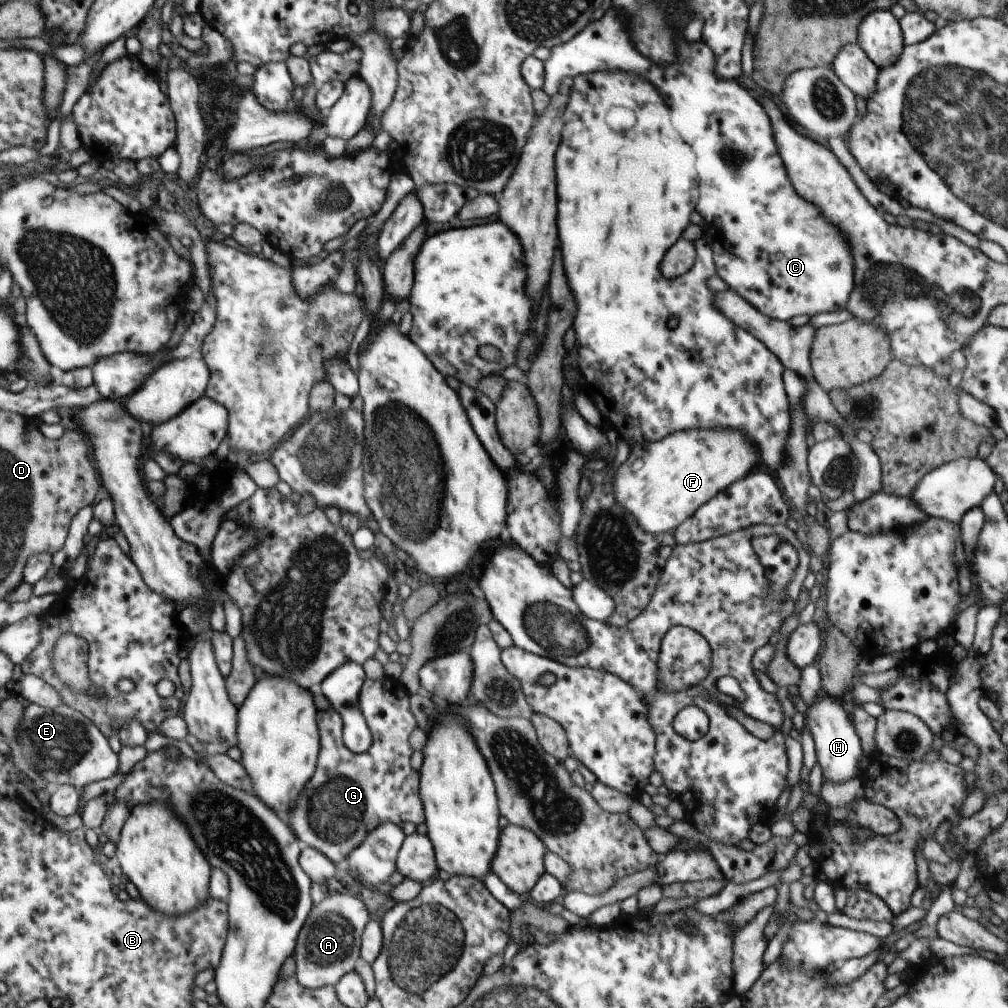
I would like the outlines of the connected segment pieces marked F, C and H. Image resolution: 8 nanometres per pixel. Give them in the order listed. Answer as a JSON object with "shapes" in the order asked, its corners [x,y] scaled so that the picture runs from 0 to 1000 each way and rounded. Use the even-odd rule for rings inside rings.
{"shapes":[[[[687,425],[679,429],[669,429],[657,437],[629,439],[622,456],[609,470],[608,487],[611,496],[628,511],[633,520],[645,530],[670,526],[685,514],[697,500],[705,497],[724,480],[742,472],[742,468],[754,458],[752,442],[732,427],[712,427],[712,425]]],[[[605,7],[599,15],[591,22],[585,22],[575,34],[571,34],[563,42],[555,44],[547,48],[546,58],[540,61],[541,78],[539,89],[547,97],[551,91],[554,91],[555,83],[558,77],[567,75],[569,77],[573,74],[580,74],[586,71],[593,70],[608,70],[616,69],[635,74],[638,78],[644,79],[657,97],[661,99],[661,103],[665,103],[665,111],[667,111],[667,123],[669,127],[675,131],[675,135],[688,148],[691,153],[691,170],[693,175],[693,186],[691,187],[691,195],[689,200],[689,208],[697,216],[697,224],[701,230],[702,238],[708,243],[707,257],[709,260],[709,270],[720,280],[723,287],[731,290],[735,295],[741,298],[746,304],[749,304],[758,313],[772,316],[775,318],[783,318],[788,313],[808,313],[814,310],[827,310],[840,306],[840,300],[843,296],[843,291],[847,288],[847,267],[848,256],[845,256],[846,250],[843,250],[843,244],[837,236],[837,232],[833,230],[833,226],[825,222],[813,210],[813,206],[806,202],[803,198],[792,194],[788,188],[785,179],[781,176],[780,168],[778,167],[777,159],[772,153],[772,148],[769,146],[769,139],[767,129],[765,126],[765,119],[757,108],[757,105],[742,92],[742,88],[738,87],[728,78],[717,78],[711,74],[709,66],[711,65],[711,56],[708,56],[706,49],[696,40],[682,41],[678,34],[670,36],[670,46],[672,47],[672,59],[665,63],[654,64],[646,61],[641,55],[635,54],[630,47],[630,42],[626,37],[626,28],[622,25],[620,18],[617,17],[617,10],[615,15],[611,7]]],[[[817,687],[817,690],[810,693],[797,707],[799,720],[809,736],[811,756],[816,766],[816,774],[832,777],[849,770],[857,770],[863,752],[856,745],[856,740],[846,716],[841,713],[833,694]]]]}

